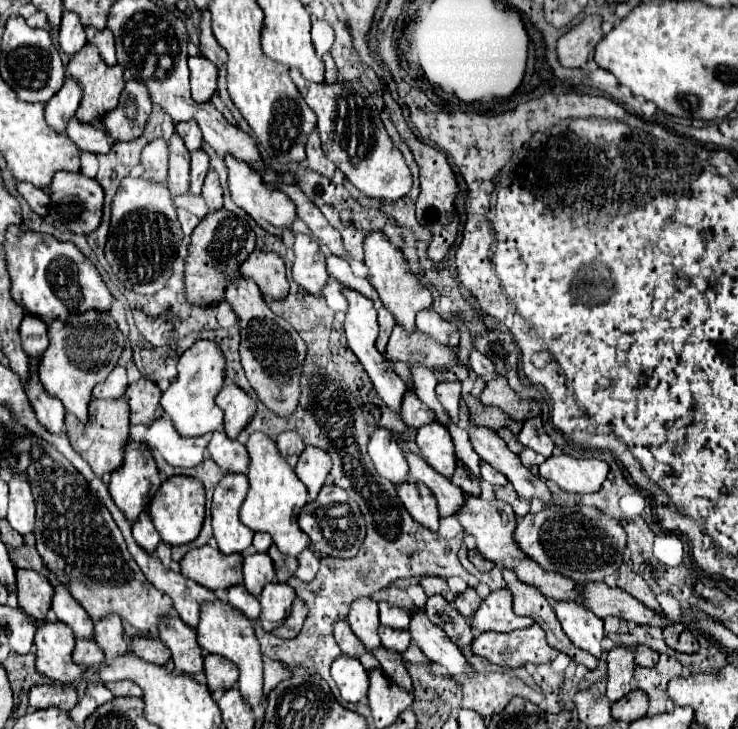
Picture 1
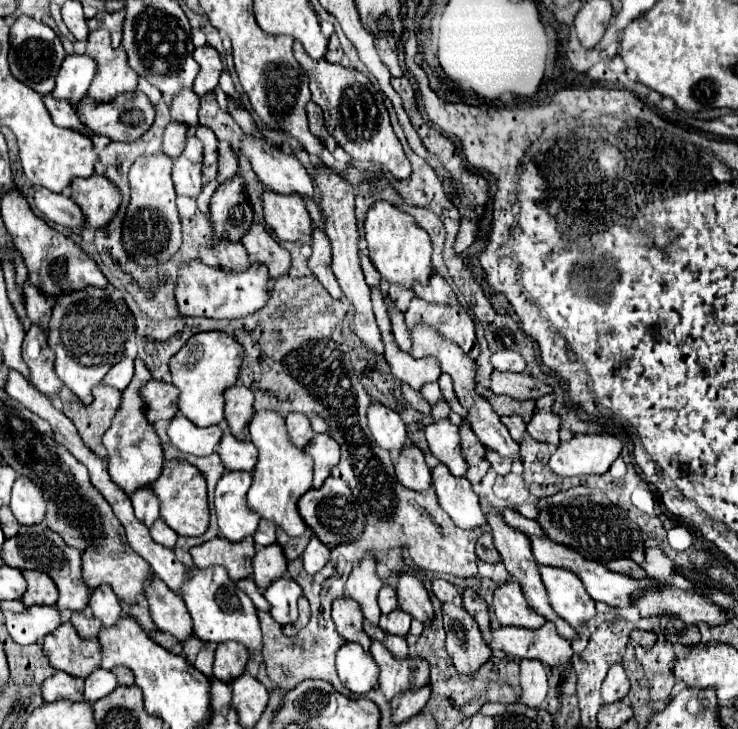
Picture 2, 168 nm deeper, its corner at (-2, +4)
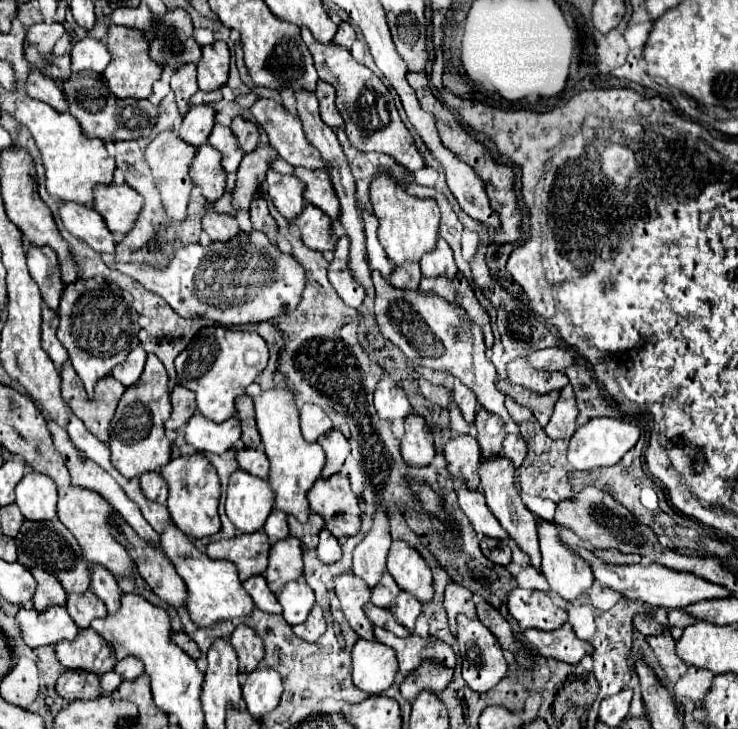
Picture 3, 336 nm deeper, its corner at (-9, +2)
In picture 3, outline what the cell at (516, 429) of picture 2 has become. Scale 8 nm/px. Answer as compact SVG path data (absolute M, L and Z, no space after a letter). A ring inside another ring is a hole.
M505 398L505 406L507 406L511 418L513 418L517 424L521 424L521 422L525 422L525 420L529 420L529 418L533 416L525 406L519 406L519 404L513 402L511 398Z

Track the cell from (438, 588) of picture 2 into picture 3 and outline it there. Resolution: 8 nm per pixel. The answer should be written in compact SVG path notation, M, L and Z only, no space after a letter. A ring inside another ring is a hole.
M451 582L447 584L445 588L445 610L447 610L447 616L449 616L449 626L451 626L451 632L455 634L455 616L457 614L465 614L469 618L477 618L475 616L475 604L473 604L473 594Z

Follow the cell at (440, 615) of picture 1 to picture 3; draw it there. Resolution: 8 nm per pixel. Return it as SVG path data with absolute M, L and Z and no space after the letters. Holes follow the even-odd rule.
M463 614L457 616L457 644L459 644L461 658L463 658L463 680L467 682L471 690L487 692L501 678L507 676L507 660L503 658L501 646L495 640L495 636L479 620L471 620Z

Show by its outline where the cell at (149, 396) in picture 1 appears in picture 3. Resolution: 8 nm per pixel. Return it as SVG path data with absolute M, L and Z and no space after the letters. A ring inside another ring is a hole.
M175 386L171 390L171 404L173 412L165 422L165 430L179 430L195 412L195 394L185 386Z

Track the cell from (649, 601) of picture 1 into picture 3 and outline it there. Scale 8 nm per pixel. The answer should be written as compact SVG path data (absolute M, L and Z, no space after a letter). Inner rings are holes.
M595 550L595 556L601 558L605 564L613 564L613 566L623 566L623 564L639 564L641 556L637 554L619 554L615 552L607 552L607 550Z

